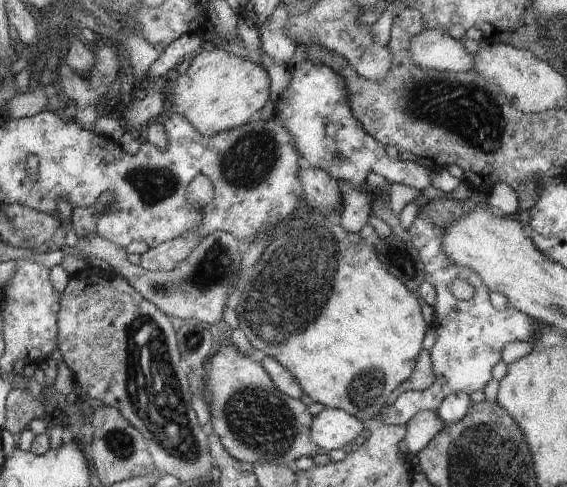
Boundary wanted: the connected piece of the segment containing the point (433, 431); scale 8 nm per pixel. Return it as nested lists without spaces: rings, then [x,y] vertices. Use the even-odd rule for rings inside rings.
[[[430,411],[419,412],[407,424],[405,444],[409,449],[409,457],[413,458],[415,454],[421,453],[429,442],[444,428],[442,419],[438,418],[437,413]]]

